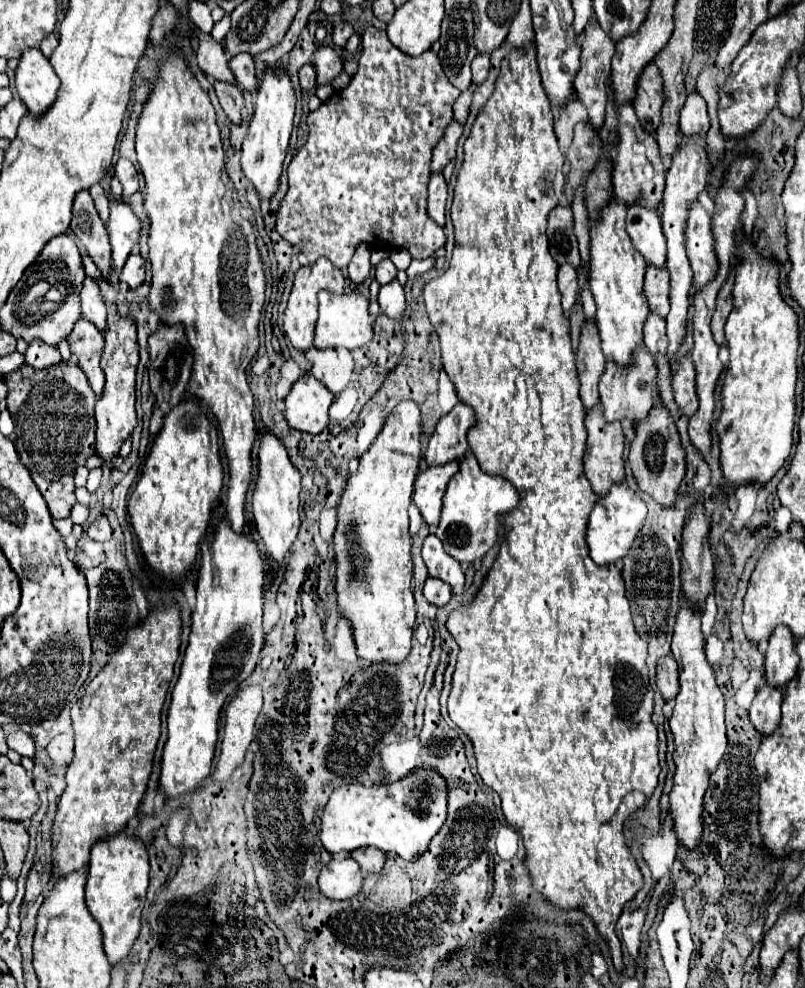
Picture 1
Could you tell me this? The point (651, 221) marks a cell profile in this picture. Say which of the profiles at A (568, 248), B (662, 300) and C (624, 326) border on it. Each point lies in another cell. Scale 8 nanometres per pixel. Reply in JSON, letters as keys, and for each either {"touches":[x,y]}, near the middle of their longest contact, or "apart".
{"A":"apart","B":{"touches":[655,266]},"C":{"touches":[631,240]}}

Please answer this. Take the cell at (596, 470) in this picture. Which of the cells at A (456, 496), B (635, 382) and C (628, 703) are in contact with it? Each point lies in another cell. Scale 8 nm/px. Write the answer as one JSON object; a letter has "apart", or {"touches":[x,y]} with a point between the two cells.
{"A":"apart","B":{"touches":[604,415]},"C":{"touches":[583,456]}}

